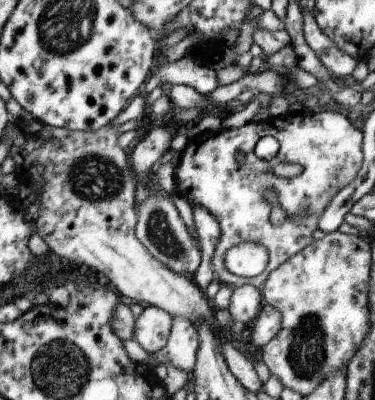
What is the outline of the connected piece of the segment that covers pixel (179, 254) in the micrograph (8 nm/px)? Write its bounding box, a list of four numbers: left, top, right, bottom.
[136,191,202,273]

